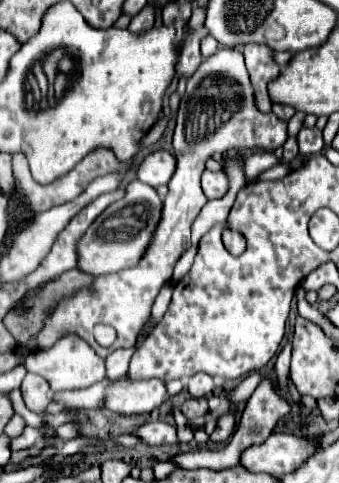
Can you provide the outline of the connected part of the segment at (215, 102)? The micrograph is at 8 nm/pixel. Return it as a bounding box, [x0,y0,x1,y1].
[36,48,288,358]

